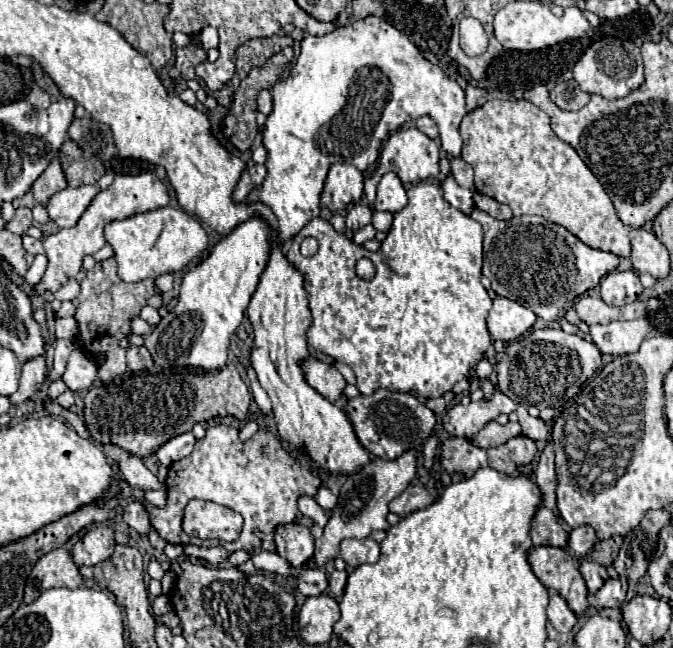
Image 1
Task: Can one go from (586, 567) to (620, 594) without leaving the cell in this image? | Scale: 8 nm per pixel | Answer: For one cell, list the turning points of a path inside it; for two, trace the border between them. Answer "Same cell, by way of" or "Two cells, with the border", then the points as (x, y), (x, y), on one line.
Two cells, with the border (594, 603), (596, 592), (604, 586), (604, 582), (611, 575)

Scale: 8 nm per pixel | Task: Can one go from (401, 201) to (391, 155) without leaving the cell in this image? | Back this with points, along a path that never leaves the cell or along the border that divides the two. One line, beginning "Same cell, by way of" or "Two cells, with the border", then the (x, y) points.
Two cells, with the border (376, 211), (376, 186), (384, 174), (395, 172), (403, 182), (403, 185), (406, 186)

